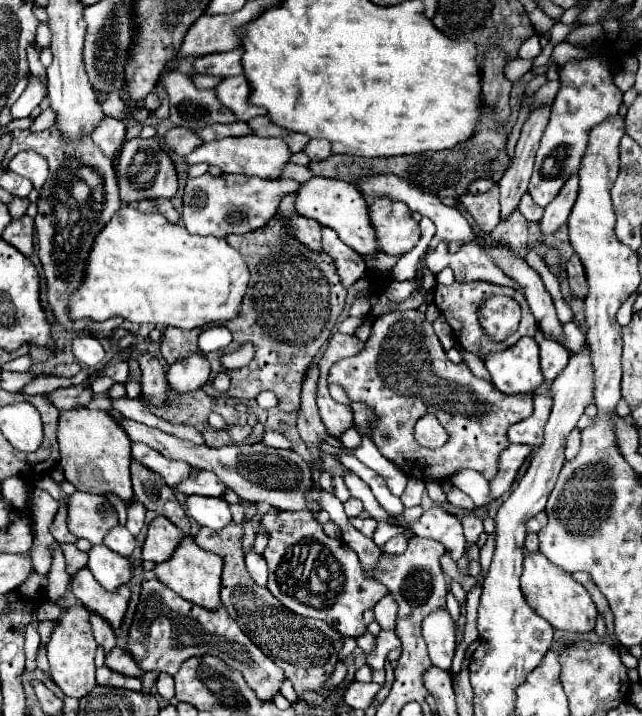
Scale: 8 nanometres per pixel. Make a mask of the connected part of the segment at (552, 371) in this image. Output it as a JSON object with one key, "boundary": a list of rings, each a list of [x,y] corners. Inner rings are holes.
{"boundary":[[[536,331],[534,339],[540,345],[540,369],[544,379],[552,381],[568,365],[568,351],[554,339],[548,339],[542,331]]]}

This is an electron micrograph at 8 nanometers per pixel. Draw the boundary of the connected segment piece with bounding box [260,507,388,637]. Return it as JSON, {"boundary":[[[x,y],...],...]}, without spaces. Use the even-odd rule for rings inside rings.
{"boundary":[[[272,507],[268,513],[262,515],[260,525],[268,533],[268,547],[264,549],[262,557],[266,559],[270,569],[270,577],[268,577],[270,593],[296,615],[322,619],[346,637],[362,635],[366,631],[366,625],[362,621],[364,609],[372,609],[386,595],[388,589],[378,581],[364,579],[356,551],[352,551],[342,539],[330,539],[324,533],[322,525],[316,521],[316,517],[308,511],[292,513],[292,511],[280,511]]]}

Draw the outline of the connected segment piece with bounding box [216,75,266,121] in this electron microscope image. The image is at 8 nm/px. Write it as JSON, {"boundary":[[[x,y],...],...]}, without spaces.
{"boundary":[[[244,75],[238,77],[228,77],[222,79],[220,85],[216,87],[216,97],[218,101],[234,111],[234,115],[238,117],[238,121],[250,121],[256,115],[264,115],[266,111],[262,107],[254,107],[248,103],[248,95],[250,95],[250,87]]]}

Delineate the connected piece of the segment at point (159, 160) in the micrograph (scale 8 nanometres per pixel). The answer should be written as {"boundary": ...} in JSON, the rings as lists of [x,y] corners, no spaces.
{"boundary":[[[136,137],[136,139],[126,141],[120,149],[120,155],[116,157],[114,171],[116,171],[122,205],[130,205],[130,203],[136,203],[142,199],[158,199],[158,197],[172,199],[176,195],[178,181],[176,181],[174,165],[172,165],[170,157],[164,153],[164,149],[156,137],[152,137],[152,139]]]}

